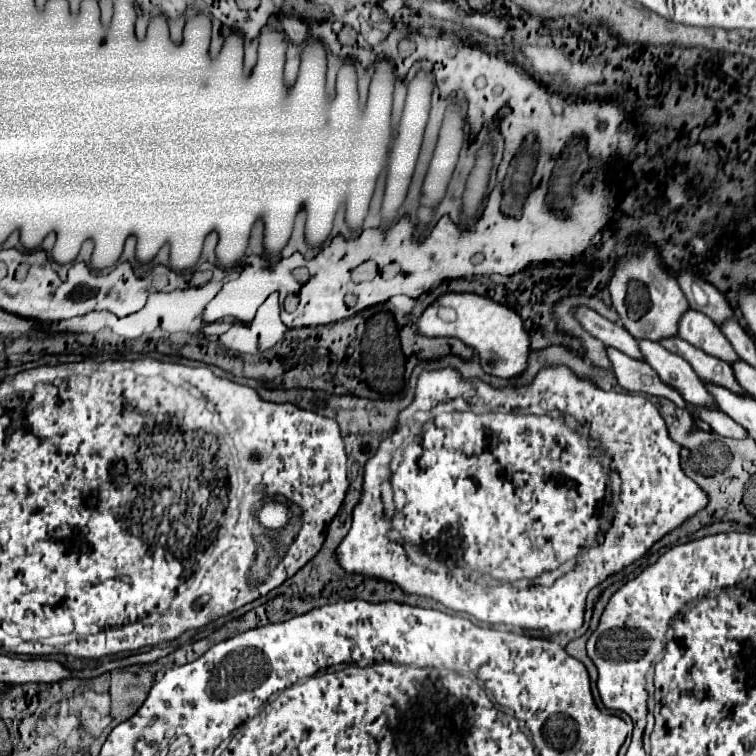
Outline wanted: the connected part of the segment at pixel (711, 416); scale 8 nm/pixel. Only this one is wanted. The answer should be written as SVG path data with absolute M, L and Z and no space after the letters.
M685 402L685 408L687 408L693 416L697 416L699 420L707 422L707 424L711 426L711 430L717 432L719 436L727 436L727 438L747 438L747 436L749 436L749 432L747 432L743 426L735 424L735 420L729 418L727 414L723 414L721 410L695 408L695 404L687 404L687 402Z

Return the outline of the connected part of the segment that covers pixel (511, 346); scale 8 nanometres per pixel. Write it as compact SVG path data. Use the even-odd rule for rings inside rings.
M447 292L443 296L439 296L431 306L425 308L425 312L419 318L419 334L423 336L455 336L459 340L463 340L467 346L471 346L479 358L481 358L481 366L487 374L493 376L501 376L501 378L513 378L517 374L521 374L525 370L527 364L527 354L529 354L529 336L523 330L521 318L517 312L513 312L511 308L497 304L489 298L483 298L479 294L469 294L469 292Z

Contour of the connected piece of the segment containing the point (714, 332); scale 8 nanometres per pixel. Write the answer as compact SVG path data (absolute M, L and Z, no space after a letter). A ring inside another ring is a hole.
M689 308L681 320L679 320L679 336L683 340L687 340L689 344L705 350L707 354L721 358L725 362L735 362L737 352L733 350L733 346L729 344L729 340L723 336L723 332L719 330L719 326L707 318L703 312Z

